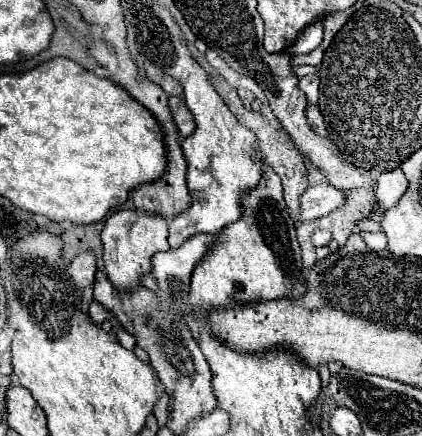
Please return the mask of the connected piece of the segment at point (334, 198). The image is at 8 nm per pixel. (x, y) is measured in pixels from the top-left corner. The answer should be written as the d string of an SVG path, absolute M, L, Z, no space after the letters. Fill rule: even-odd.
M320 183L316 187L308 187L300 201L302 201L300 221L310 221L310 219L324 217L334 209L342 207L346 203L346 191L330 183Z

